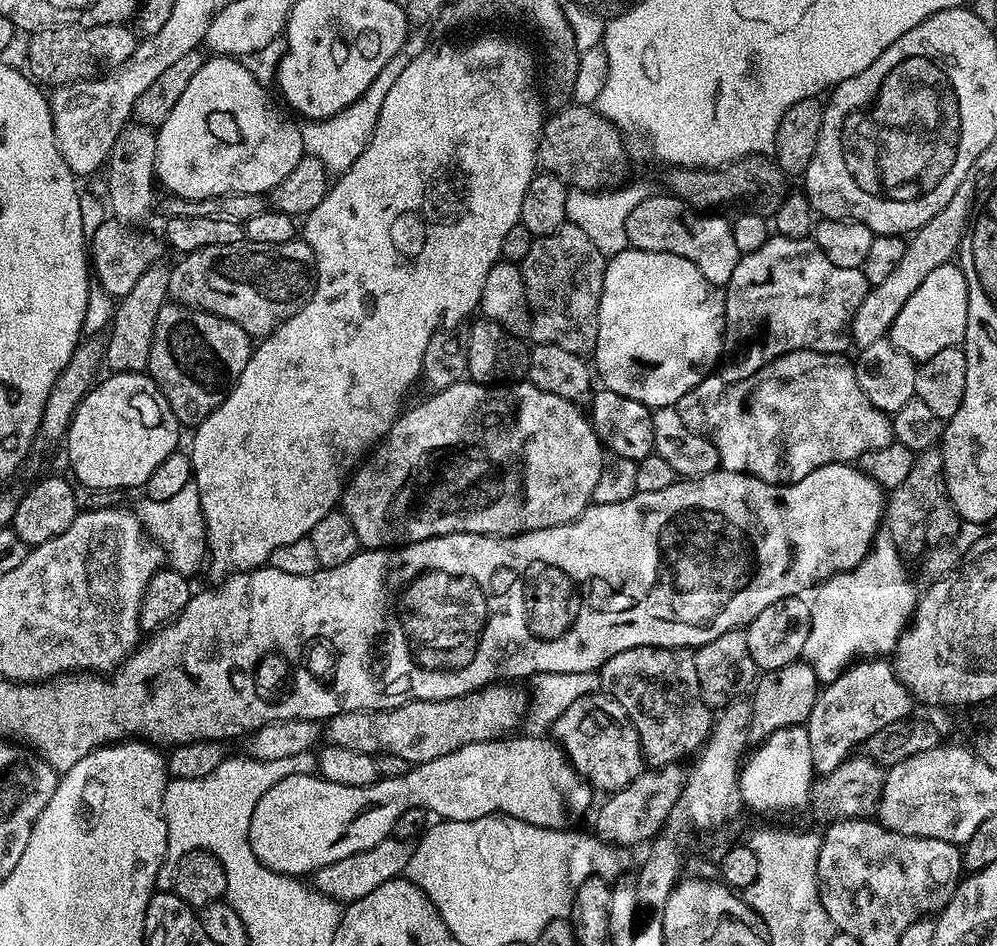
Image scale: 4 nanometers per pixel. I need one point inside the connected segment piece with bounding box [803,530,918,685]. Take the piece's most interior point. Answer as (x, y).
(860, 613)

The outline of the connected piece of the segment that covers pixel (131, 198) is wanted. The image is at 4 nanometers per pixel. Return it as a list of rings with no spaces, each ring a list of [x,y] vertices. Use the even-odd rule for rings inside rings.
[[[139,122],[125,124],[118,138],[114,138],[114,146],[108,155],[107,172],[108,204],[112,207],[111,215],[129,226],[140,226],[140,223],[152,212],[152,184],[154,185],[156,175],[156,132]]]

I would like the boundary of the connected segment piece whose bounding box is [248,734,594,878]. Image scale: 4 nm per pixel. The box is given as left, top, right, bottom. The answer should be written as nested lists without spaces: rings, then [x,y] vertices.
[[[513,734],[503,740],[474,742],[470,746],[450,750],[450,754],[434,758],[434,762],[409,767],[408,772],[401,776],[385,776],[365,788],[338,786],[338,782],[325,780],[319,774],[287,776],[282,778],[282,782],[270,786],[270,790],[262,794],[258,806],[254,806],[248,837],[262,866],[281,872],[283,876],[300,878],[305,875],[303,872],[315,874],[322,866],[330,866],[341,858],[350,858],[350,854],[378,846],[378,842],[392,836],[394,822],[398,822],[398,818],[402,818],[402,814],[411,808],[423,808],[433,817],[454,822],[470,822],[474,818],[499,814],[543,828],[567,829],[571,820],[580,820],[587,814],[592,796],[592,785],[573,768],[572,761],[565,756],[564,749],[555,739]]]

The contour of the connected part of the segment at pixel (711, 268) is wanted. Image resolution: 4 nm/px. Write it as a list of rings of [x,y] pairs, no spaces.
[[[671,194],[664,196],[645,195],[634,210],[630,210],[630,218],[626,218],[626,238],[629,245],[638,250],[650,250],[662,254],[678,254],[678,258],[686,258],[686,262],[694,262],[711,284],[727,286],[730,274],[734,274],[734,266],[738,266],[742,253],[738,250],[738,242],[734,242],[732,224],[724,221],[720,214],[709,214],[697,210],[690,204]]]

